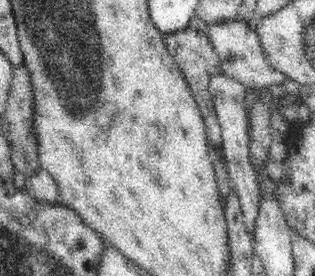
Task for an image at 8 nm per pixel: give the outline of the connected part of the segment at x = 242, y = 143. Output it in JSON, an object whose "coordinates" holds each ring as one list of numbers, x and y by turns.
{"coordinates":[[223,69,218,70,209,79,208,91,212,96,220,124,222,134,221,148,224,150,224,157,228,163,229,177,233,181,239,200,241,200,241,210,243,210,243,216,245,216,244,222,248,232,254,235,254,223,258,215,260,196,259,183,257,183,257,177,253,173,251,162,249,162,248,122,245,110,245,95,248,90,243,83,237,82,235,78,225,74]]}

